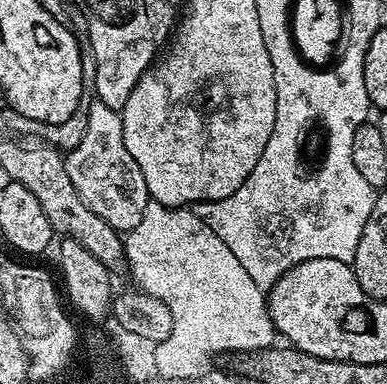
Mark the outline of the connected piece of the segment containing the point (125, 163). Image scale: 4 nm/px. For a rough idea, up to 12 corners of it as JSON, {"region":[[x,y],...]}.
{"region":[[95,102],[65,156],[75,190],[122,234],[151,202],[118,109]]}

